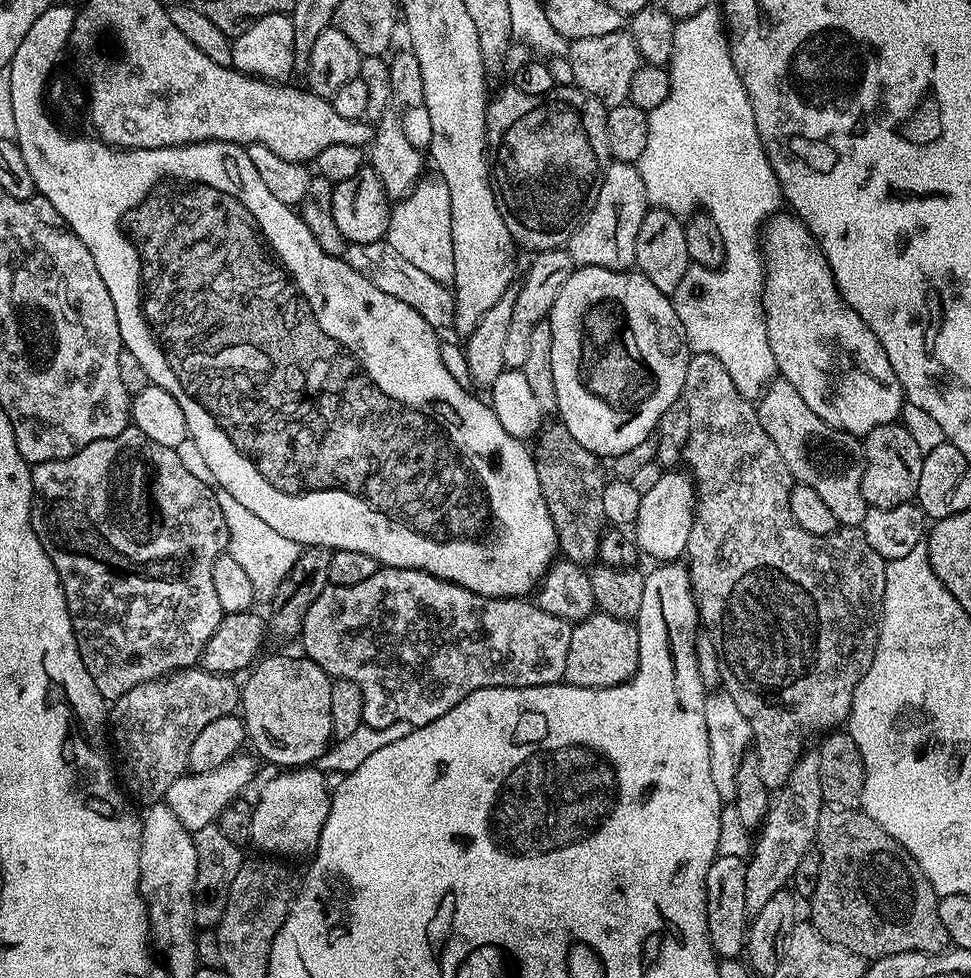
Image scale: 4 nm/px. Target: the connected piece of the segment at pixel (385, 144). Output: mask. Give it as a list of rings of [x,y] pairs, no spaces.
[[[410,50],[400,52],[388,60],[392,97],[388,109],[374,128],[374,139],[370,145],[370,167],[378,174],[386,194],[399,202],[408,196],[421,179],[420,171],[426,164],[426,153],[430,146],[430,113],[426,111],[426,94],[422,94],[422,66]]]

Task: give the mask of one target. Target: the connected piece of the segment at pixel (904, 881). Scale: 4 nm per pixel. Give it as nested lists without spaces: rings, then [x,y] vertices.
[[[821,807],[815,847],[820,849],[822,874],[818,874],[818,890],[810,901],[810,923],[831,944],[850,949],[854,954],[871,962],[886,958],[886,954],[902,954],[910,950],[941,952],[949,947],[946,926],[938,918],[938,897],[934,886],[922,874],[922,866],[874,818],[855,808]]]

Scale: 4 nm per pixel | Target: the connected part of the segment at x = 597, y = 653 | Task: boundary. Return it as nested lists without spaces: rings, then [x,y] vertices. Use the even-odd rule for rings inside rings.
[[[597,611],[586,619],[572,624],[570,650],[566,654],[564,680],[574,686],[609,688],[624,684],[640,665],[638,630],[630,620],[619,620]]]

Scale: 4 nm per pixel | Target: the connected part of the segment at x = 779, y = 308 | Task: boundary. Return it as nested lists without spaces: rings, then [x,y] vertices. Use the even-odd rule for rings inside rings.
[[[781,210],[769,216],[762,229],[762,255],[764,257],[764,321],[770,350],[774,350],[777,373],[786,382],[790,382],[790,386],[794,386],[794,390],[798,390],[798,394],[802,394],[802,402],[806,402],[806,406],[810,406],[810,410],[814,410],[814,414],[818,414],[818,418],[822,418],[822,422],[826,422],[837,432],[849,432],[851,436],[862,438],[867,432],[874,430],[874,426],[899,421],[906,401],[902,386],[898,382],[898,374],[894,374],[894,366],[890,366],[890,358],[886,358],[886,350],[882,350],[882,342],[878,342],[878,338],[874,338],[874,330],[870,330],[870,326],[866,326],[866,322],[862,322],[859,314],[844,301],[834,282],[830,262],[826,262],[826,254],[816,244],[816,239],[810,234],[808,227],[788,210]]]

